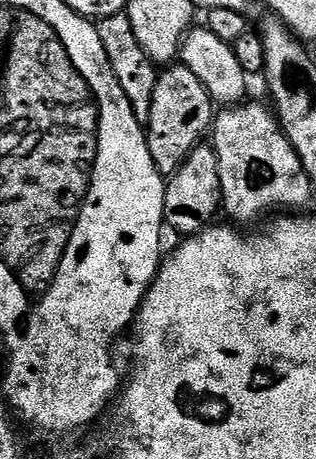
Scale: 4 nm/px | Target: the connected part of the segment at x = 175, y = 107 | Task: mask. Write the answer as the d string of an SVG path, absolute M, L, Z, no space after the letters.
M169 65L157 76L155 91L151 97L147 138L151 157L162 175L174 175L183 161L210 134L215 118L215 104L207 93L203 81L180 65Z

